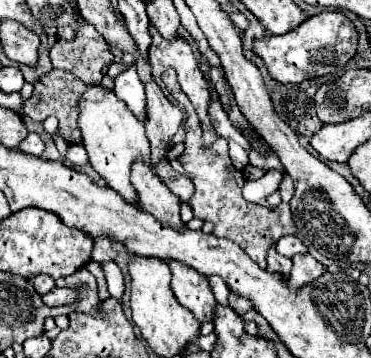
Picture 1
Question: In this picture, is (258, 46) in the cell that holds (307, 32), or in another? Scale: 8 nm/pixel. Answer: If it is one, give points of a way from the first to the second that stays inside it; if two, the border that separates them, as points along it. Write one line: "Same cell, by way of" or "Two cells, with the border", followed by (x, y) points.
Same cell, by way of (269, 53)

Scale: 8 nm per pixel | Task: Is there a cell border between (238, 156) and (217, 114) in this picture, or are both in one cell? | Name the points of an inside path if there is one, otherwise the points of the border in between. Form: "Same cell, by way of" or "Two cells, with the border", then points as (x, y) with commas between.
Two cells, with the border (227, 143), (235, 142), (236, 144), (239, 144), (243, 149), (245, 149), (245, 151), (248, 154)

